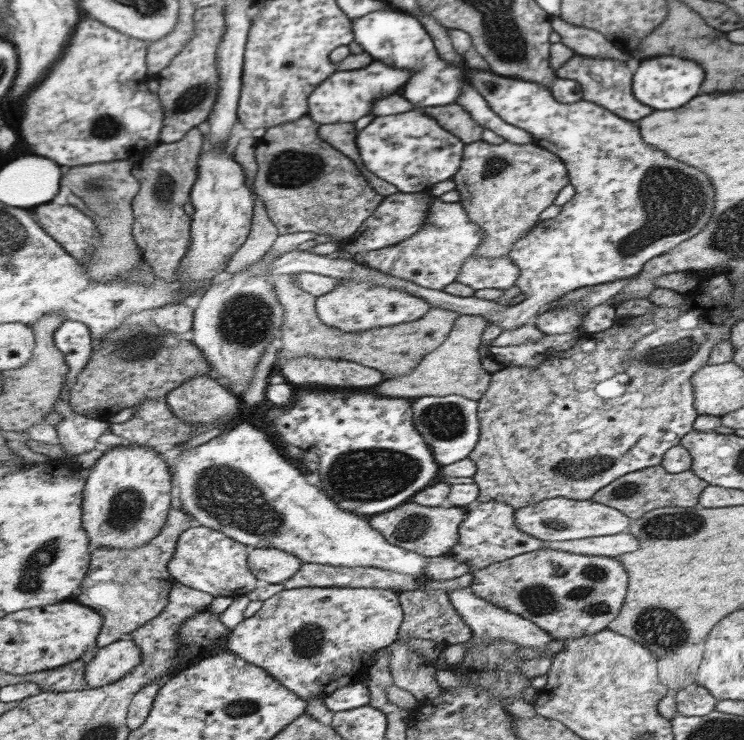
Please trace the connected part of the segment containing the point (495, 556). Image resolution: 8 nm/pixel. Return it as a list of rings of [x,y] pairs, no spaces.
[[[490,500],[483,503],[477,502],[473,508],[469,509],[464,522],[459,526],[459,540],[447,553],[452,554],[455,560],[464,562],[470,568],[469,573],[471,574],[478,568],[488,567],[490,564],[513,558],[524,552],[536,551],[542,548],[543,545],[544,541],[539,540],[537,537],[529,536],[529,534],[521,532],[516,527],[515,510],[511,505],[505,504],[504,501]]]

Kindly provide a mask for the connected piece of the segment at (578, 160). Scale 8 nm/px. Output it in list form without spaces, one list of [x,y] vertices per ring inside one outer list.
[[[468,67],[467,79],[503,122],[522,128],[532,136],[534,144],[564,161],[568,185],[575,191],[554,222],[538,222],[508,254],[519,269],[518,279],[513,285],[518,286],[525,296],[519,304],[505,306],[498,300],[484,300],[474,295],[450,295],[417,286],[407,279],[375,273],[355,260],[332,259],[296,249],[274,260],[268,266],[268,274],[313,273],[341,280],[373,280],[421,297],[430,307],[451,310],[458,316],[487,315],[502,331],[513,330],[531,324],[544,305],[566,292],[637,276],[649,259],[672,251],[680,243],[695,237],[708,224],[715,196],[709,178],[697,168],[667,158],[661,150],[645,144],[637,126],[631,122],[583,99],[563,104],[551,95],[548,88],[534,82]]]

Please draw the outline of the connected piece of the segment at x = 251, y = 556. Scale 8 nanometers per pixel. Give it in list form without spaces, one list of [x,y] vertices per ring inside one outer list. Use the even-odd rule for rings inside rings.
[[[250,548],[246,563],[257,580],[279,584],[291,578],[302,562],[292,554],[278,548]]]

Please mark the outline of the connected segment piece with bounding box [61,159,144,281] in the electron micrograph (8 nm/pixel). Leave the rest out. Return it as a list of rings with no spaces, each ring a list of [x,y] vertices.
[[[129,159],[81,165],[70,167],[71,170],[63,176],[61,185],[68,187],[74,195],[84,201],[87,209],[93,213],[92,220],[101,230],[101,242],[91,254],[93,260],[79,260],[88,275],[92,276],[92,280],[115,281],[117,277],[127,278],[132,268],[144,259],[134,236],[136,218],[132,205],[141,191],[141,180],[132,172],[134,165]]]

